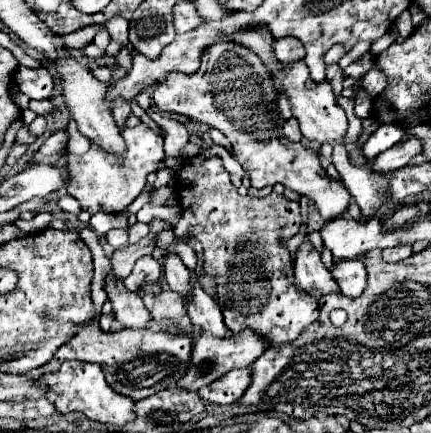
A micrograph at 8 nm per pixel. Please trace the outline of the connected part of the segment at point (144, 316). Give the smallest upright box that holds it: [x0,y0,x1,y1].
[105,272,151,330]

